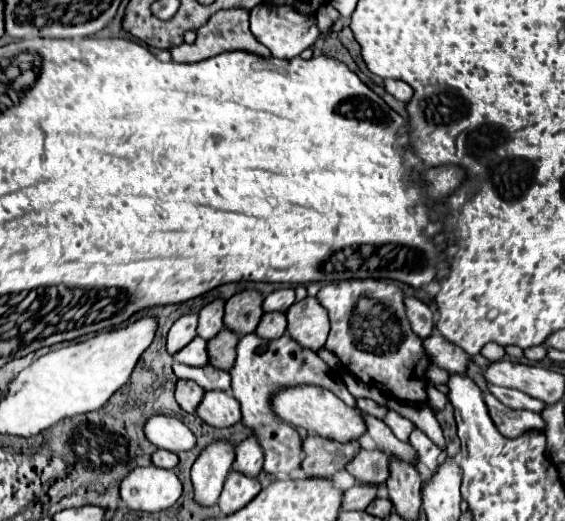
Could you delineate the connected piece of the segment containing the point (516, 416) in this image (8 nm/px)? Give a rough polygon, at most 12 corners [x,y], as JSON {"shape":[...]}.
{"shape":[[484,395],[494,425],[508,439],[544,431],[534,411],[514,411]]}

